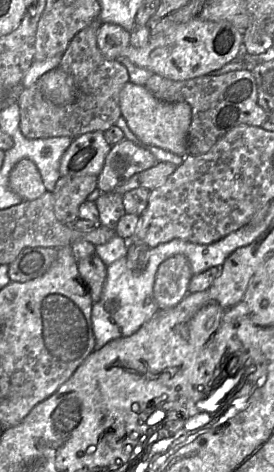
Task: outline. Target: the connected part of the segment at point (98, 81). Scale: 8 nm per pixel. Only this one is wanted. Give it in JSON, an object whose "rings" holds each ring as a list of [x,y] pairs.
{"rings":[[[99,18],[92,21],[86,28],[79,31],[71,40],[67,50],[62,56],[58,68],[70,74],[77,90],[75,101],[70,105],[57,106],[43,97],[36,85],[25,87],[18,97],[17,104],[20,111],[20,130],[24,136],[30,139],[71,137],[76,138],[82,134],[94,131],[105,132],[115,125],[118,118],[122,116],[120,107],[120,93],[129,81],[127,68],[115,59],[103,56],[97,46],[97,33],[102,25]]]}

